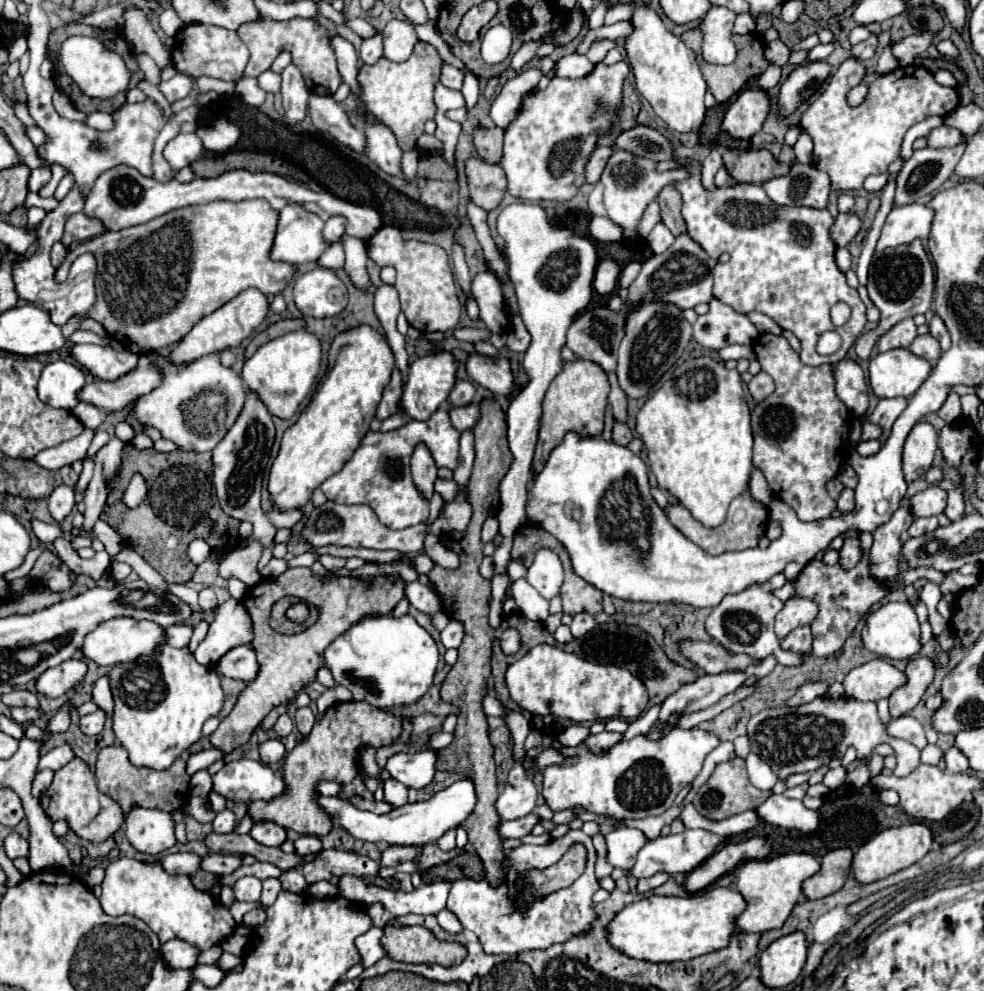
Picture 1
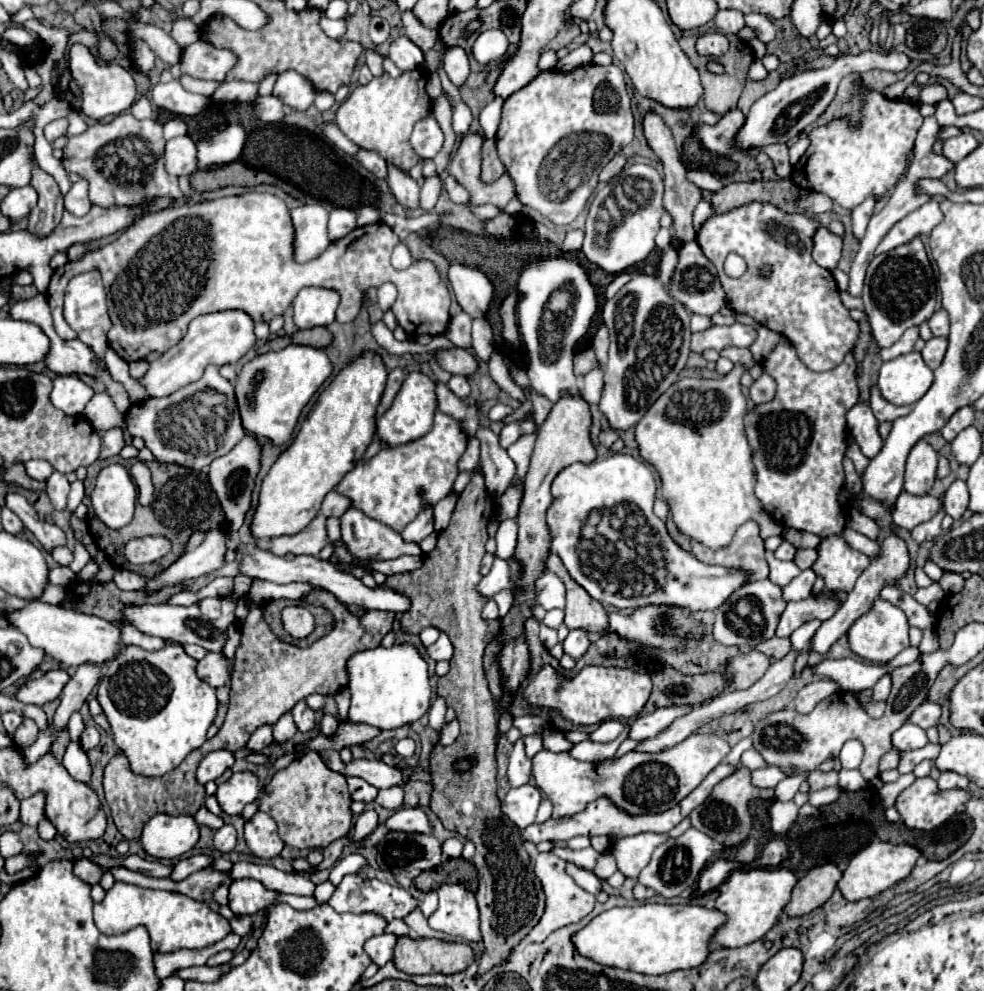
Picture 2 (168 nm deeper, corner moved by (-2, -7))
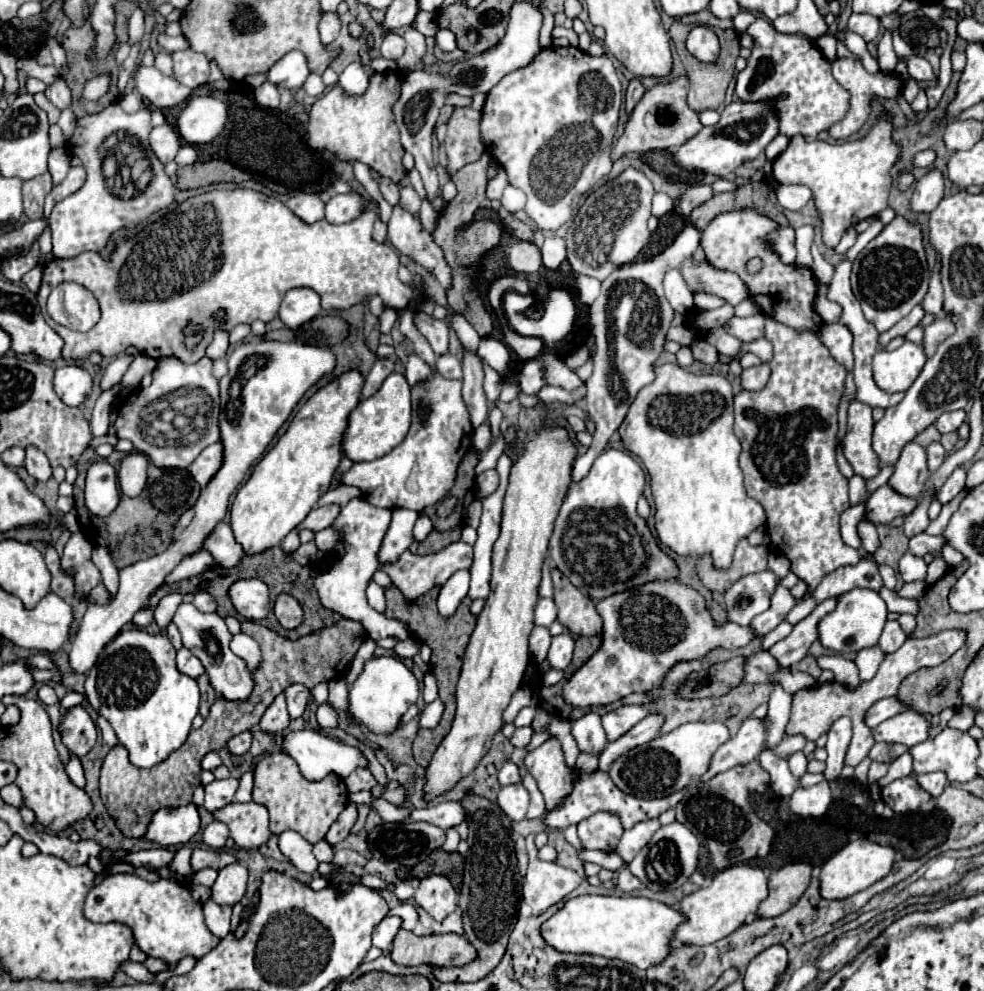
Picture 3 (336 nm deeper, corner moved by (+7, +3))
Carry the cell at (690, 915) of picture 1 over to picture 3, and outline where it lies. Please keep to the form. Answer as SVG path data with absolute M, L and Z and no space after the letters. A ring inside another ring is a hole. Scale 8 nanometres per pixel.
M579 896L573 900L567 900L563 908L551 916L543 926L541 934L543 938L561 952L573 952L573 954L597 954L605 958L619 958L623 962L629 962L637 968L649 968L659 962L663 962L673 950L671 942L675 938L675 930L687 922L687 916L679 912L677 908L643 898L643 896Z

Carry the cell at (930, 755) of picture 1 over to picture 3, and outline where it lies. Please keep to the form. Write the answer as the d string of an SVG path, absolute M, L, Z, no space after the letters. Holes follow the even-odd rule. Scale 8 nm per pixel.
M905 752L889 766L889 774L885 778L881 778L877 784L885 786L885 784L889 784L889 782L893 782L897 778L905 778L909 774L913 774L913 756L909 752Z

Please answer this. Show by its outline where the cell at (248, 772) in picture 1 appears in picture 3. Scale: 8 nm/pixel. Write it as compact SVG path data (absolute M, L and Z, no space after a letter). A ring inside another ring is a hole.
M225 778L225 780L213 780L211 784L205 786L205 808L209 812L215 812L223 806L227 806L235 792L237 792L237 786L239 786L239 780L237 778Z

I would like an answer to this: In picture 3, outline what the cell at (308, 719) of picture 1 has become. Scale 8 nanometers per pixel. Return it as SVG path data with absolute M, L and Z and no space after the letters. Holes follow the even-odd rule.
M291 684L285 690L285 698L287 698L287 708L289 708L289 716L291 718L299 718L303 716L307 702L309 702L309 690L303 684Z

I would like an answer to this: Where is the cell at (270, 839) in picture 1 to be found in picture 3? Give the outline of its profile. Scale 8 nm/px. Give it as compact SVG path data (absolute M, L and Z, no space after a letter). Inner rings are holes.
M257 802L247 804L227 804L221 810L213 812L215 820L225 822L231 830L231 838L239 848L251 850L263 846L271 838L269 814L267 808Z

